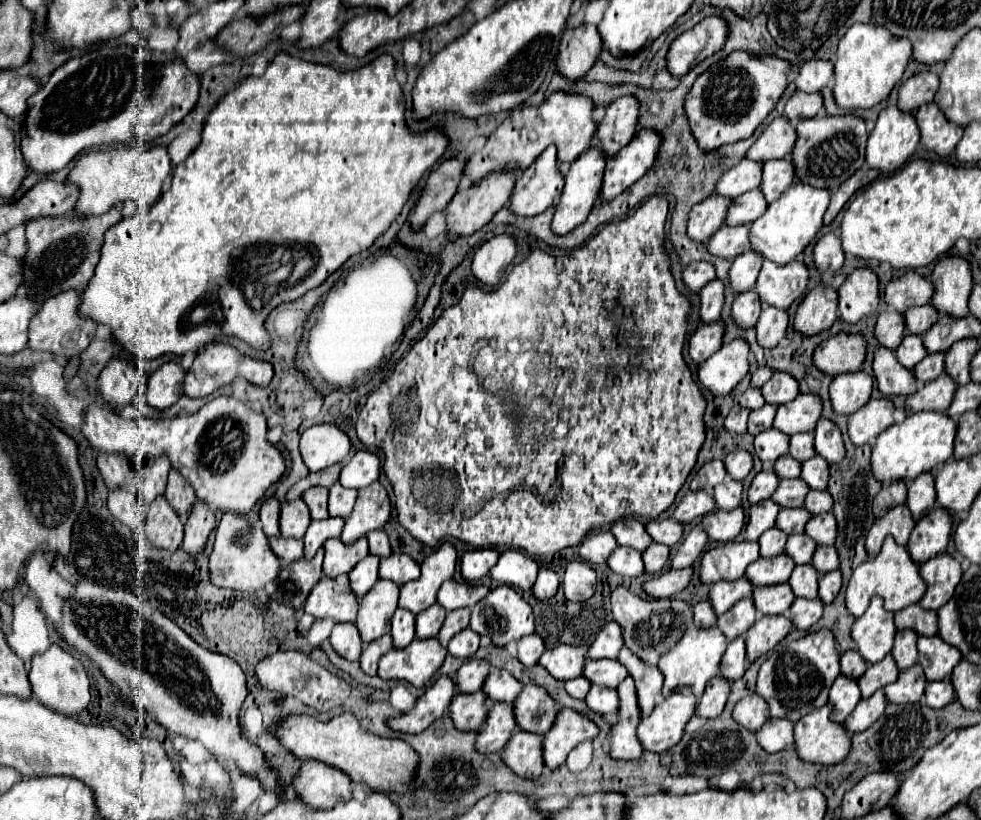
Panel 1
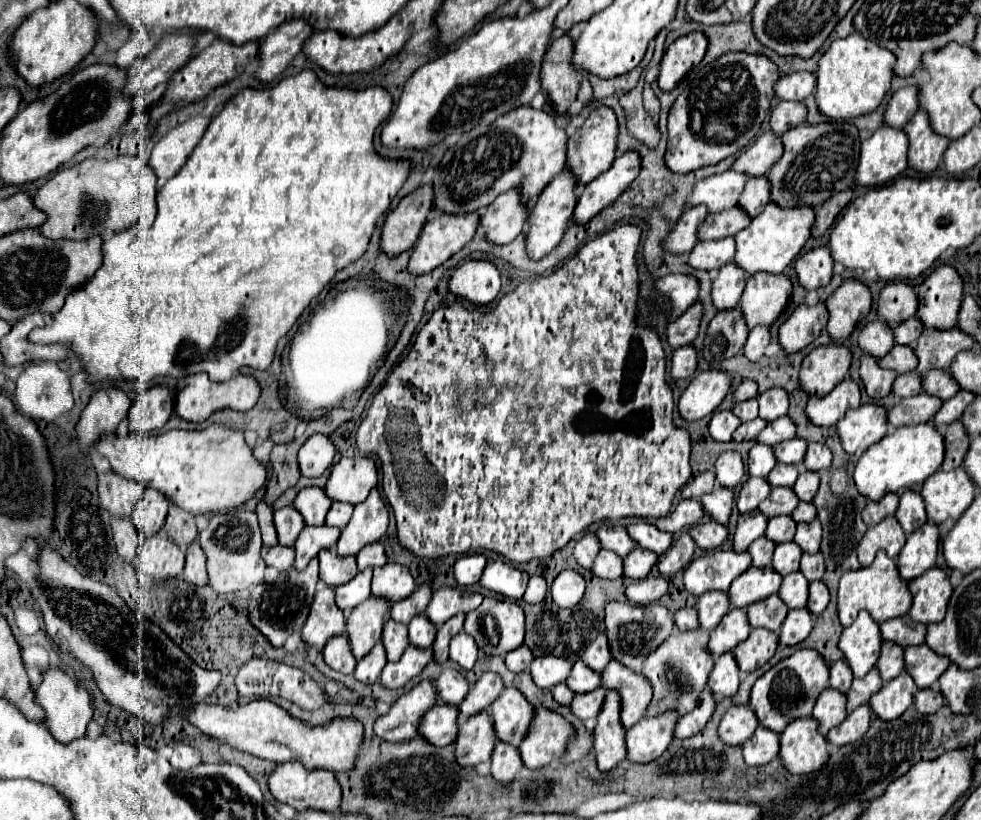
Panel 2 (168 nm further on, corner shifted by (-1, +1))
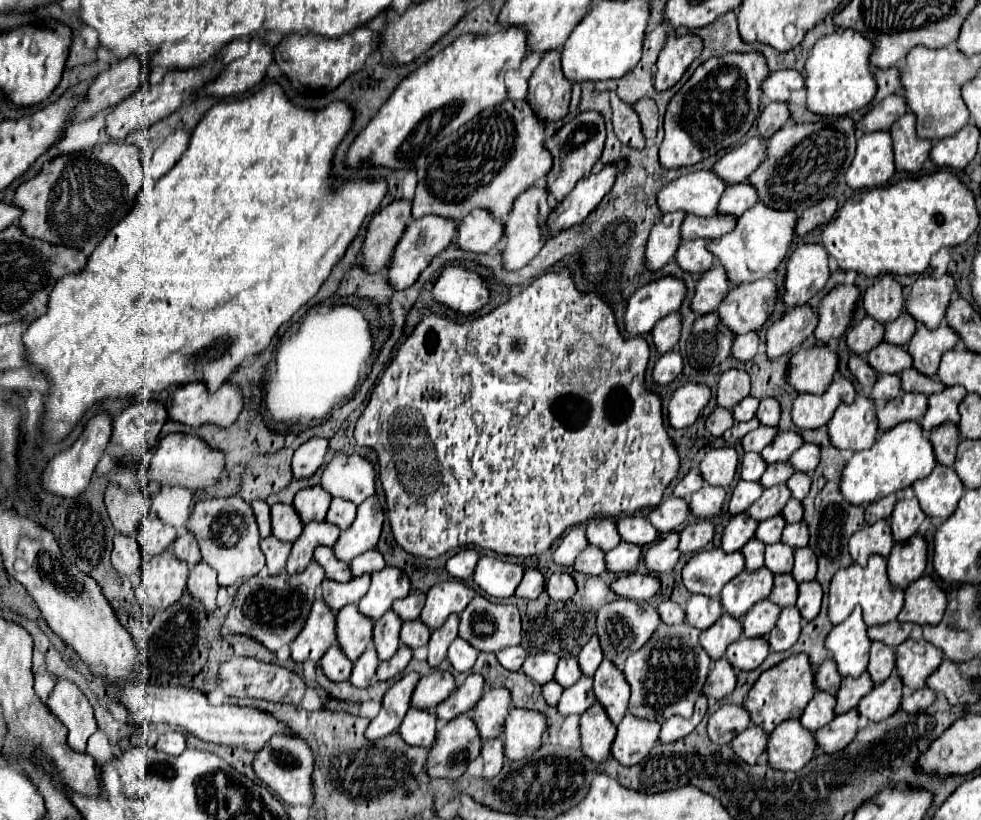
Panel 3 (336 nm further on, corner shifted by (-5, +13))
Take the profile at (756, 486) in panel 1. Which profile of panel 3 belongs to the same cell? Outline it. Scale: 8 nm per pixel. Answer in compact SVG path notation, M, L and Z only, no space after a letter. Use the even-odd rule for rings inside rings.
M740 480L732 492L732 498L730 498L730 504L728 504L728 510L730 514L740 514L740 512L746 512L750 508L752 502L756 502L760 496L762 496L764 488L760 482L746 482L746 480Z

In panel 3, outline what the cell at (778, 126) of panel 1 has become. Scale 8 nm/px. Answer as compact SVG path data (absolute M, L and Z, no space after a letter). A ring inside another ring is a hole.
M752 136L744 144L726 152L716 164L714 172L726 180L726 184L738 184L748 180L748 176L758 168L766 156L766 140L762 136Z

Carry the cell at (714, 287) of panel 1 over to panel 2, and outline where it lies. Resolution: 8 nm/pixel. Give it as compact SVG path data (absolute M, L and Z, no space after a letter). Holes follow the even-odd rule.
M696 302L696 304L692 304L674 324L668 324L668 328L666 328L666 338L668 338L668 344L670 344L674 350L692 344L692 340L694 340L696 334L698 334L700 316L702 316L702 306Z

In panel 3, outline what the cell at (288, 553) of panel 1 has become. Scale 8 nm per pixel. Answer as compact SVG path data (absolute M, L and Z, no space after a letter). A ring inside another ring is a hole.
M268 536L268 538L262 538L260 540L260 548L266 556L266 566L270 570L270 574L282 574L284 568L286 568L286 560L290 556L290 550L292 550L292 544L290 542L282 542L274 536Z

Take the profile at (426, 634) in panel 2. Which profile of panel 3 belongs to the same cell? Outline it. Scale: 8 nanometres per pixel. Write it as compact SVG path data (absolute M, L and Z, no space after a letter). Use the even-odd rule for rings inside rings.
M408 620L402 624L402 632L400 632L400 642L410 646L410 648L420 648L426 646L430 640L430 628L426 628L426 624L422 624L422 620Z

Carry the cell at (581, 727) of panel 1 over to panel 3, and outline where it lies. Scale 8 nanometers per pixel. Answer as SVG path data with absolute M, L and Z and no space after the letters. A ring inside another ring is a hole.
M512 708L506 720L504 752L510 760L532 756L542 746L542 736L548 730L548 718L540 710Z

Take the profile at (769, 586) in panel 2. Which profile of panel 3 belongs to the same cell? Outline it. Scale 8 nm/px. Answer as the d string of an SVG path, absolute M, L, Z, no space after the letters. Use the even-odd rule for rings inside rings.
M764 566L754 572L744 570L734 580L730 580L720 594L724 612L740 618L758 600L768 598L770 590L772 590L772 582L774 582L774 574Z

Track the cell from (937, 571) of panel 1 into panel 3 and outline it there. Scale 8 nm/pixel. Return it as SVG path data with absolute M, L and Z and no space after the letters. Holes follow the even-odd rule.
M922 576L906 588L904 608L898 616L900 622L938 624L946 610L946 590L932 578Z

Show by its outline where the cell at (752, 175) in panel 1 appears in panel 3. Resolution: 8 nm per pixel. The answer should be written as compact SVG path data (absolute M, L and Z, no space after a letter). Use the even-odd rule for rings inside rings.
M696 170L680 176L658 192L662 214L684 210L696 216L714 216L718 202L726 190L726 182L714 170Z

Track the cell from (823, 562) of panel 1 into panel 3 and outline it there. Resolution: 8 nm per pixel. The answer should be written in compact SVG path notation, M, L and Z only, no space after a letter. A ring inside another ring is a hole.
M806 546L806 548L796 548L794 556L796 556L796 562L794 562L794 568L792 568L794 578L800 580L800 582L814 580L816 578L816 568L818 568L816 554Z

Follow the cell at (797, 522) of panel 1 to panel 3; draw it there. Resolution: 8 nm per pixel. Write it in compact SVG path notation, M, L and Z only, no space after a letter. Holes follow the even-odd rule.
M776 514L776 516L760 522L758 532L756 532L756 538L762 540L762 542L766 542L766 544L774 544L774 542L780 540L784 526L786 526L784 516L782 514Z

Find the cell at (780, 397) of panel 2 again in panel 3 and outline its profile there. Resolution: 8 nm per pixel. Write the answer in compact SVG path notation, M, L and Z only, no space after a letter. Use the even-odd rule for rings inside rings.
M764 398L758 406L758 412L756 412L756 418L760 420L760 424L766 424L766 426L776 426L778 420L780 420L780 402L776 398Z

